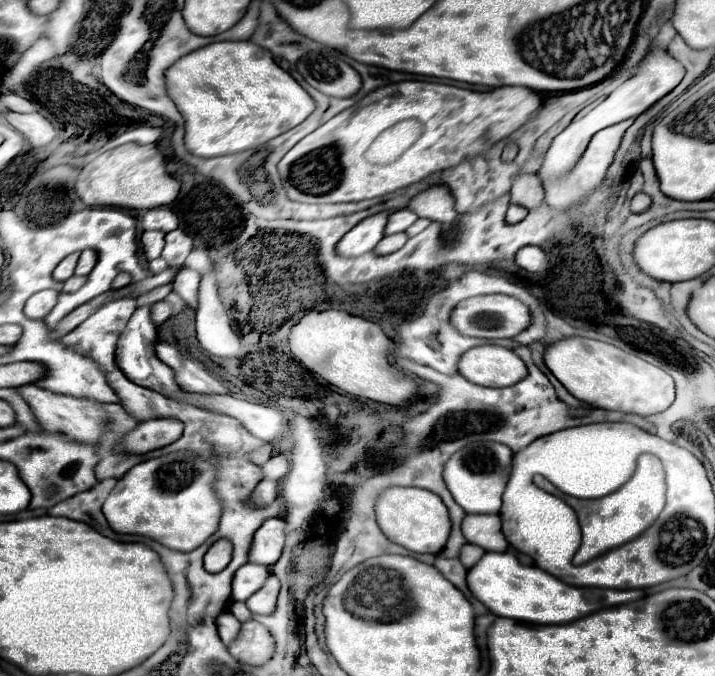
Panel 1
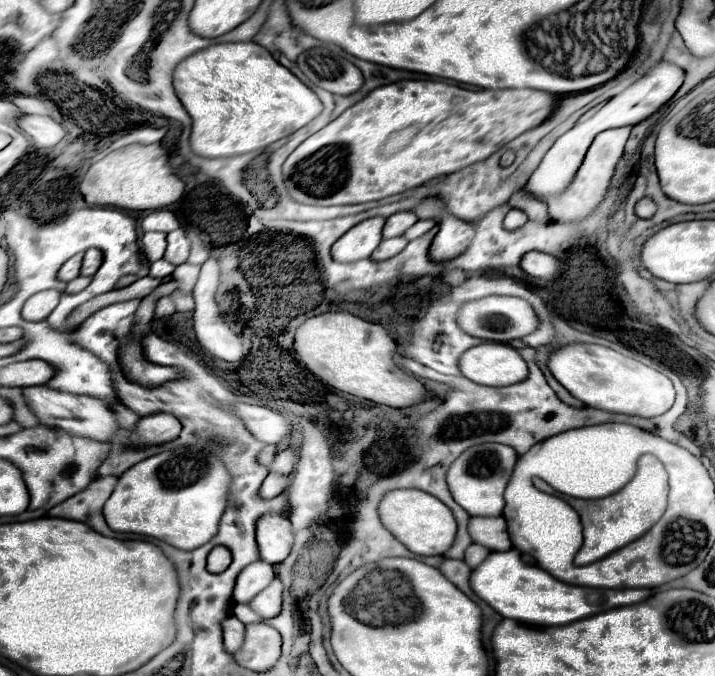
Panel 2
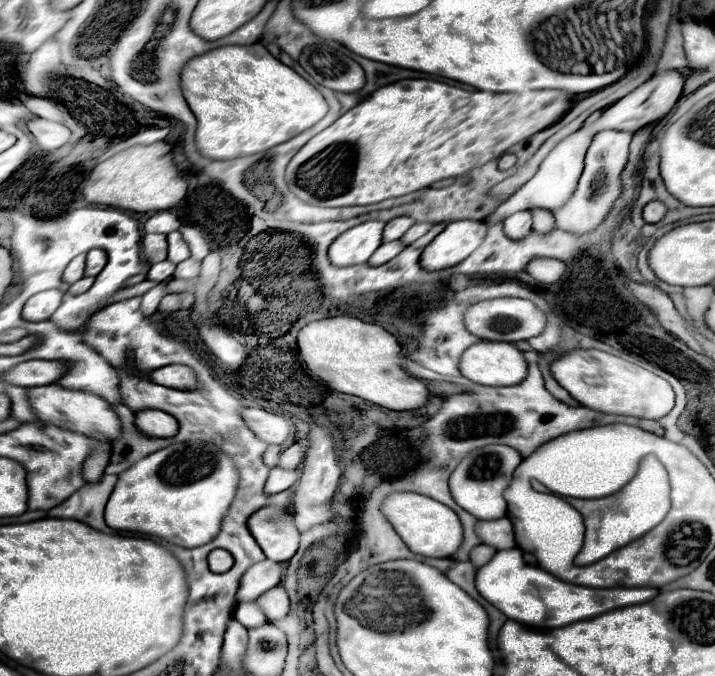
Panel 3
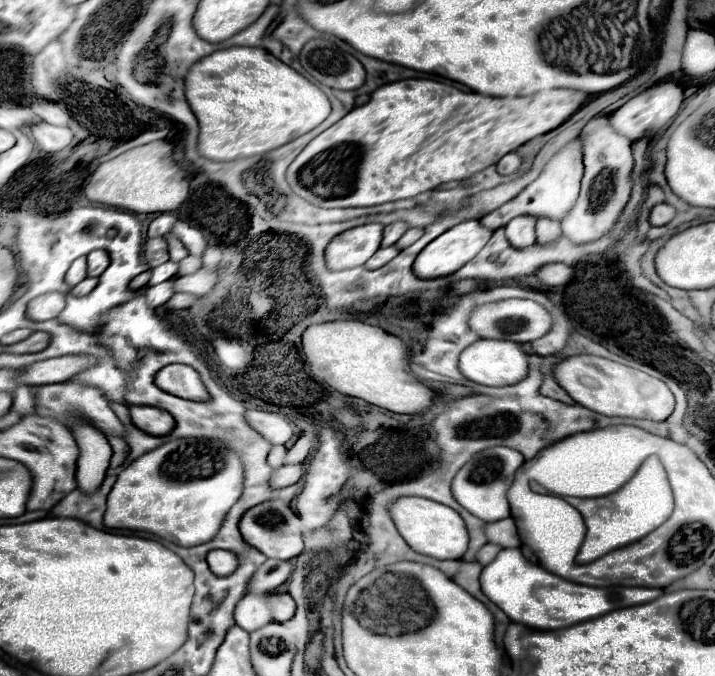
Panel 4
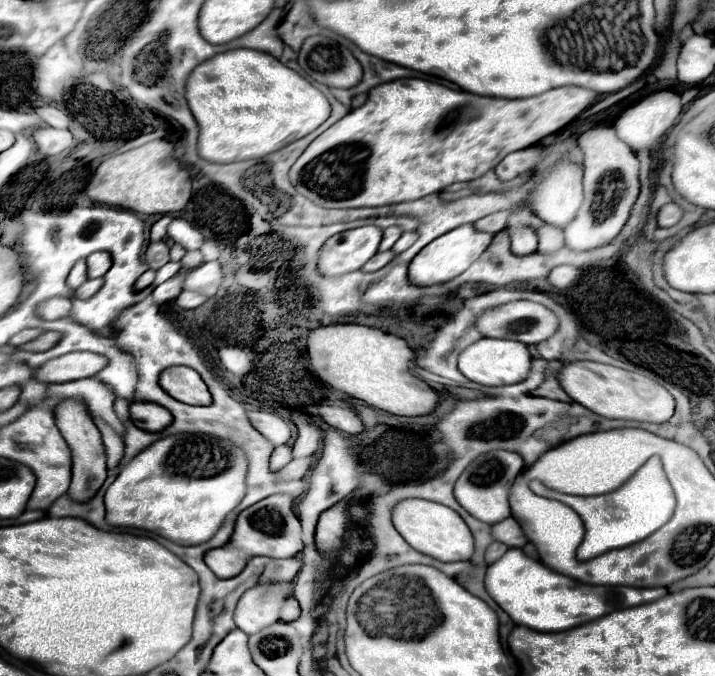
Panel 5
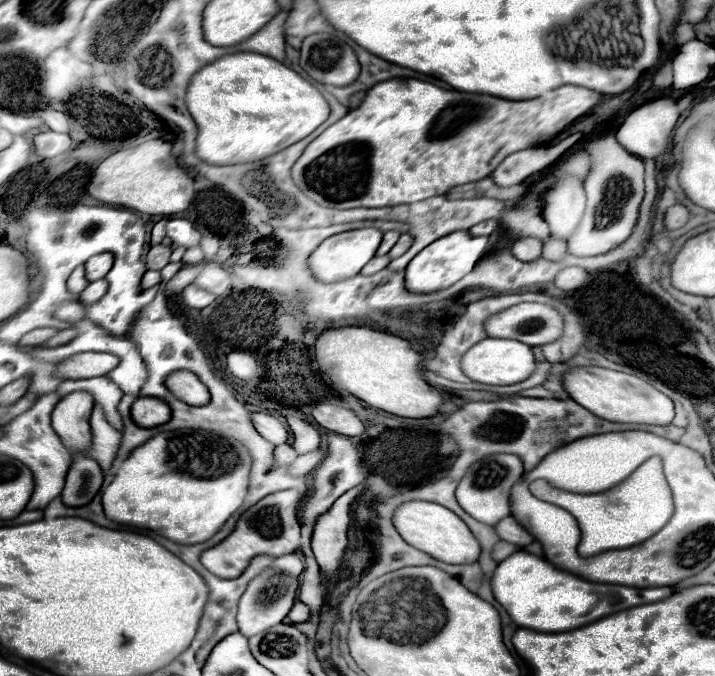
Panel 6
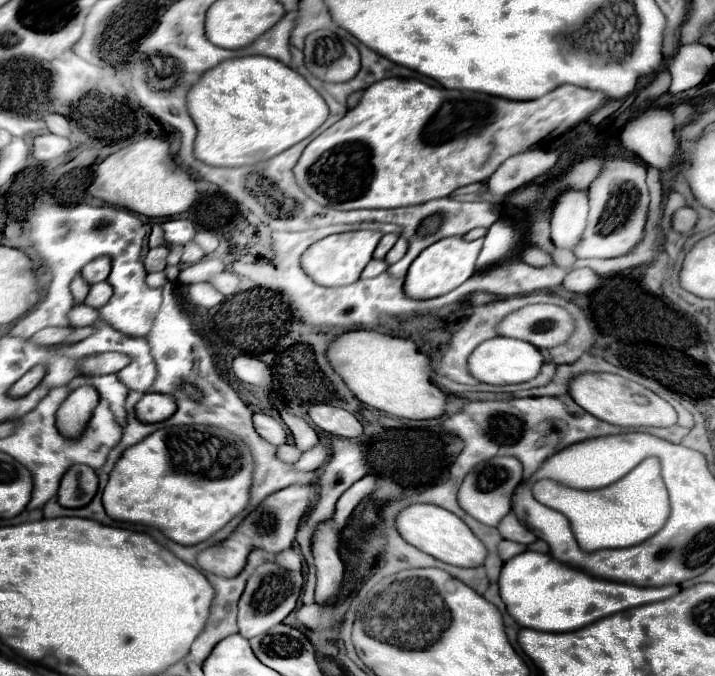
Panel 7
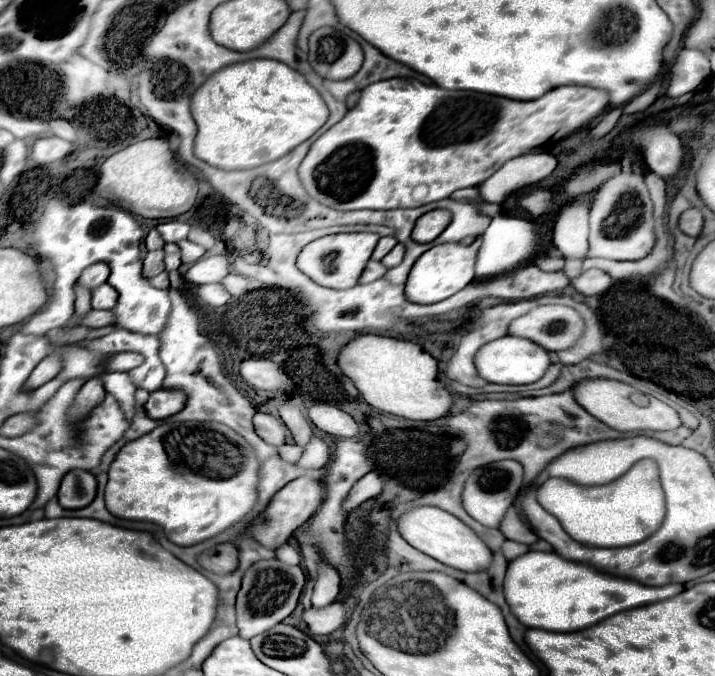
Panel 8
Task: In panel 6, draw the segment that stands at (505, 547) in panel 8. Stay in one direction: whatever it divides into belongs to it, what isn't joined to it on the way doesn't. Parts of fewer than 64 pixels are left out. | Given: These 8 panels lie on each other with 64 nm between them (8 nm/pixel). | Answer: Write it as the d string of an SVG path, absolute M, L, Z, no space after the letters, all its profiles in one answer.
M500 540L500 542L494 546L494 550L492 550L492 558L494 558L496 562L502 562L506 556L514 554L516 550L520 550L516 544L510 544L510 542L504 542L504 540Z

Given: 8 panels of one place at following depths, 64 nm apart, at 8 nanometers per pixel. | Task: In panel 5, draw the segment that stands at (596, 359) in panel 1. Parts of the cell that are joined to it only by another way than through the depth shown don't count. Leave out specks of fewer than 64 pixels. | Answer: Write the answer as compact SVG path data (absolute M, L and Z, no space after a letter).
M570 362L564 364L564 368L558 372L558 382L574 402L586 406L588 410L604 418L664 424L674 414L674 398L668 390L664 390L660 384L646 376L622 368L596 362Z

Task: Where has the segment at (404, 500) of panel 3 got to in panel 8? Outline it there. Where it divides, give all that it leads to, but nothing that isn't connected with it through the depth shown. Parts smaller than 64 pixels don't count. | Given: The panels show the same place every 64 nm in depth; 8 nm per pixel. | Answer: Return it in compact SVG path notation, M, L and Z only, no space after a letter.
M422 506L422 508L408 510L398 520L398 530L410 546L414 546L416 550L420 550L420 552L424 552L424 554L436 558L438 562L452 566L456 570L482 572L482 570L488 570L492 564L490 548L486 548L486 544L482 544L482 540L474 534L474 530L468 528L466 524L462 524L456 516L452 516L440 508Z

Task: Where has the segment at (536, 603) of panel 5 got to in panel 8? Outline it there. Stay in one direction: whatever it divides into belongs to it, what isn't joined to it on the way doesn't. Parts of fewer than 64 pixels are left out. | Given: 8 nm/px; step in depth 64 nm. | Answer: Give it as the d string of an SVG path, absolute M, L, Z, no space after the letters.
M534 550L512 560L508 564L508 572L504 578L504 596L506 596L506 602L510 604L512 614L528 628L542 628L542 630L552 630L552 632L584 630L584 628L594 626L612 614L672 598L672 596L680 594L682 590L684 590L682 584L666 584L666 586L658 586L658 588L644 586L644 584L638 584L634 580L626 580L620 576L610 576L606 572L598 572L590 564L570 562L562 556L558 556L556 552L534 552Z

